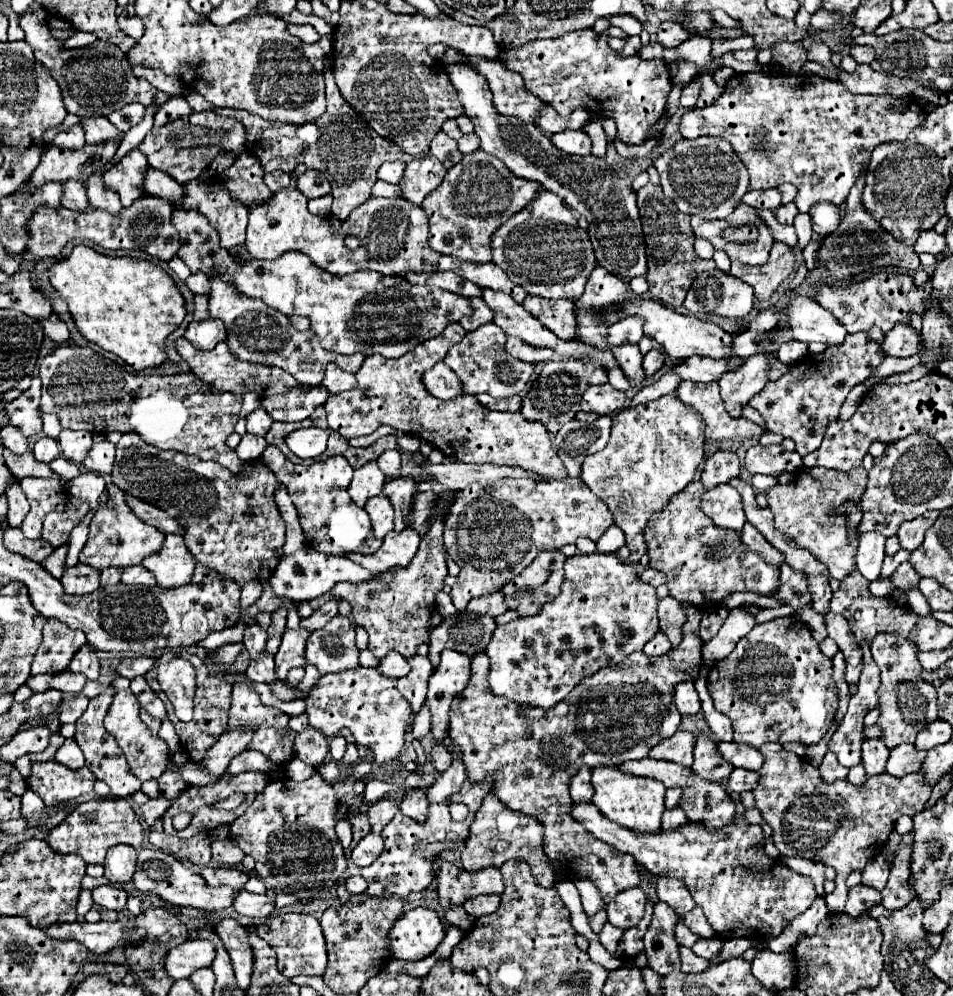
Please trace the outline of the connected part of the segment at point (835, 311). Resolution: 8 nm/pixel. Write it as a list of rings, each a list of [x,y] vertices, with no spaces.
[[[878,273],[866,281],[858,281],[846,287],[832,287],[824,283],[818,287],[814,301],[822,305],[826,311],[830,311],[848,333],[866,331],[874,323],[884,333],[888,333],[896,323],[910,323],[908,311],[922,313],[926,295],[926,289],[914,287],[912,275],[908,273]]]

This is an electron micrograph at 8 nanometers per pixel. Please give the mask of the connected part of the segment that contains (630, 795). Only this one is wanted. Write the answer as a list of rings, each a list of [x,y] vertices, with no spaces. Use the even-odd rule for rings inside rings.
[[[596,767],[592,769],[592,785],[596,789],[592,803],[606,819],[612,819],[614,823],[620,823],[640,833],[654,833],[660,829],[660,817],[666,811],[664,807],[666,787],[660,781],[626,775],[622,771],[616,771],[616,767]]]

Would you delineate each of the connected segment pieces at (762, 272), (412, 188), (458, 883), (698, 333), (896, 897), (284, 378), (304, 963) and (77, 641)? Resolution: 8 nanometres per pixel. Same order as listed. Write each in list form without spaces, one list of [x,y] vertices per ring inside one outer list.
[[[774,242],[772,246],[772,261],[768,265],[742,265],[732,263],[730,275],[746,281],[758,293],[758,299],[768,299],[772,291],[792,273],[794,269],[794,253],[786,243]]]
[[[434,157],[414,159],[412,163],[406,165],[404,177],[400,181],[402,197],[408,199],[410,203],[420,205],[422,199],[442,183],[444,175],[446,175],[446,169],[438,159]]]
[[[436,855],[434,863],[438,865],[436,889],[440,895],[440,905],[444,909],[452,905],[462,905],[470,897],[492,895],[492,893],[500,895],[504,891],[502,875],[496,867],[468,873],[464,869],[458,869],[454,863],[442,859],[440,855]]]
[[[632,297],[630,301],[624,301],[622,309],[620,309],[620,317],[626,317],[626,315],[640,315],[646,319],[644,323],[644,335],[656,339],[666,355],[670,355],[672,359],[686,359],[690,355],[700,355],[700,357],[710,357],[710,359],[734,359],[734,353],[732,353],[732,333],[720,329],[718,325],[714,323],[708,323],[708,321],[702,321],[698,317],[692,317],[692,315],[680,315],[680,313],[674,313],[666,307],[662,307],[660,303],[656,301],[650,301],[650,299],[642,299],[642,297]]]
[[[912,843],[900,845],[896,859],[890,869],[888,885],[882,889],[882,905],[886,909],[900,909],[908,905],[914,899],[912,891],[912,869],[910,869],[910,855],[912,855]]]
[[[180,337],[180,339],[176,339],[176,351],[190,365],[190,371],[200,381],[210,385],[212,391],[230,391],[230,393],[236,393],[236,395],[258,391],[260,395],[274,395],[274,393],[284,393],[284,391],[298,385],[292,375],[288,375],[286,371],[282,371],[278,367],[264,367],[264,365],[244,363],[242,359],[236,359],[228,351],[226,343],[218,343],[212,351],[200,351],[200,349],[194,349],[188,339]]]
[[[302,913],[270,915],[268,919],[264,919],[264,923],[258,925],[258,935],[276,951],[278,971],[282,971],[284,977],[290,977],[290,953],[298,953],[292,959],[294,975],[318,975],[318,977],[324,975],[324,971],[326,971],[326,943],[324,943],[320,923],[312,915],[302,915]]]
[[[48,619],[44,625],[44,641],[32,663],[32,675],[64,671],[72,655],[82,647],[82,639],[86,639],[82,631],[74,631],[56,619]]]

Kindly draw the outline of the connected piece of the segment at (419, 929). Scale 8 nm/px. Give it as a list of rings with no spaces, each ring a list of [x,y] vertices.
[[[416,907],[406,911],[390,931],[392,957],[404,961],[420,961],[434,953],[444,939],[444,925],[436,911]]]

